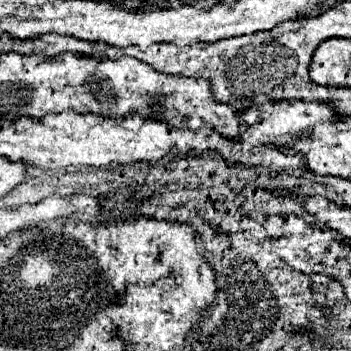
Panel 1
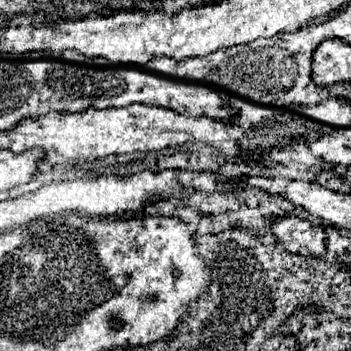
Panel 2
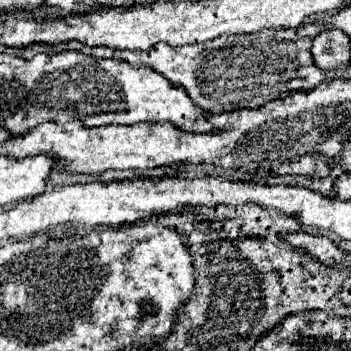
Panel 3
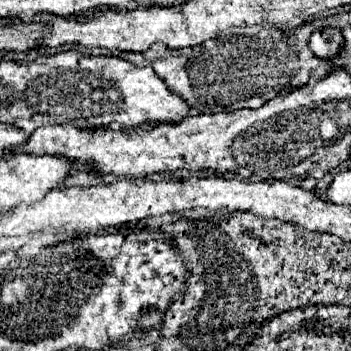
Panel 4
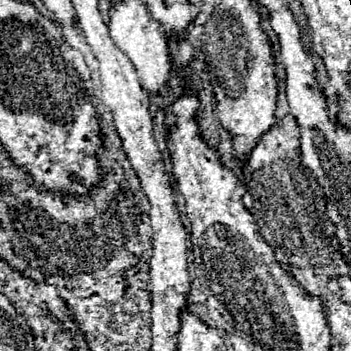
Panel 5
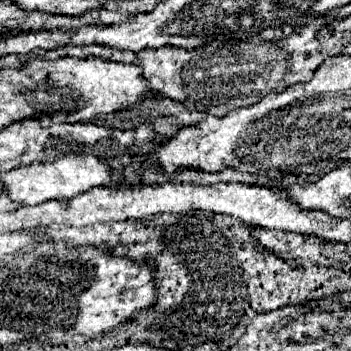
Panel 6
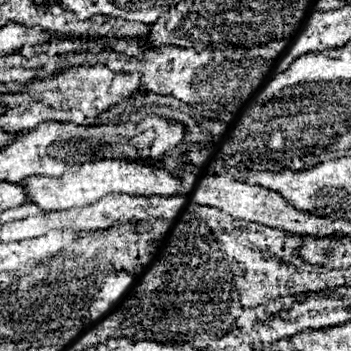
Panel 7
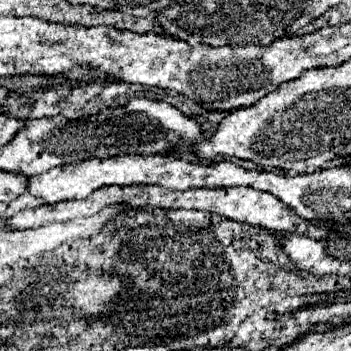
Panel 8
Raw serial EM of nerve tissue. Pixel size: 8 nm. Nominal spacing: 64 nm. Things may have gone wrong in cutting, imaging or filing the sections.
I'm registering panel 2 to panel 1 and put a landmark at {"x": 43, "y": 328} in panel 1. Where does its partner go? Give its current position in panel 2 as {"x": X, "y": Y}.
{"x": 43, "y": 323}

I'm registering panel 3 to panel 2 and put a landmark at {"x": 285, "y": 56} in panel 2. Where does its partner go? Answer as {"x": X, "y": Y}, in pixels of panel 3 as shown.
{"x": 286, "y": 48}

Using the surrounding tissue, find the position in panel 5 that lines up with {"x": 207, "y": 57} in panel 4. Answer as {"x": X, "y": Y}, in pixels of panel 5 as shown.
{"x": 298, "y": 179}

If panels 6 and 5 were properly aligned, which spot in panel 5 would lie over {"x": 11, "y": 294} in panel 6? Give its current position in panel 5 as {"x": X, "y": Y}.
{"x": 23, "y": 42}

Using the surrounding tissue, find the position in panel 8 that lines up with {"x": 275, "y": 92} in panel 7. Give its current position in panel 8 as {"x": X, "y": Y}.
{"x": 288, "y": 102}

